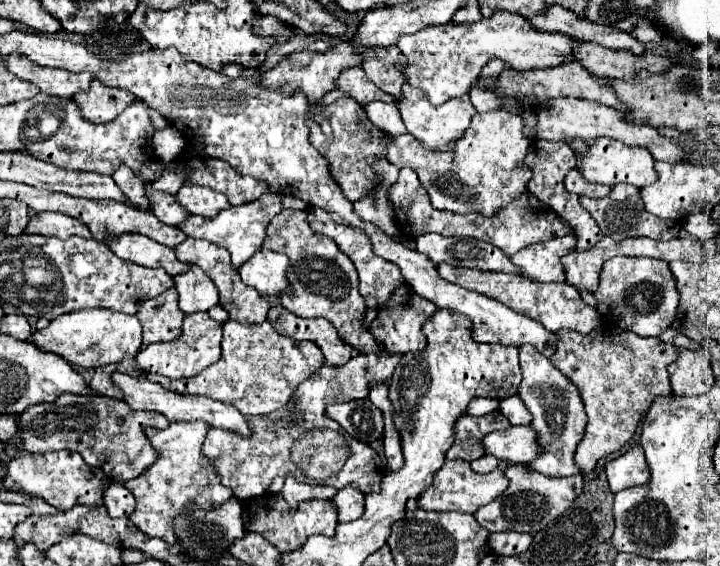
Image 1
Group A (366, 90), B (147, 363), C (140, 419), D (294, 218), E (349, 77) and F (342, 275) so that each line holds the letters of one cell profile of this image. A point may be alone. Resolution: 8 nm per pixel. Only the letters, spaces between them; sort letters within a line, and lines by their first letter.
A E
B
C
D F

